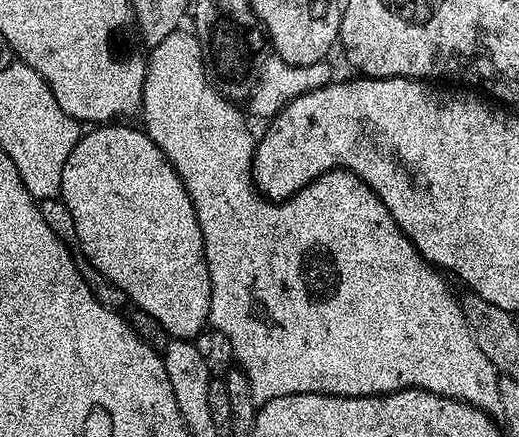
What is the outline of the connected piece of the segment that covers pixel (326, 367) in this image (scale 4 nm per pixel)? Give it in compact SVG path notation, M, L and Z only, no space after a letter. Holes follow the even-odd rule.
M178 28L171 32L167 40L148 51L140 113L145 114L145 133L165 153L167 160L183 180L187 196L191 196L199 228L203 232L205 259L211 280L208 325L214 326L229 341L229 346L237 357L236 365L251 384L253 401L264 404L279 396L296 394L334 394L344 398L366 398L376 394L393 394L397 390L425 390L425 382L433 382L433 378L437 378L437 386L441 386L441 366L445 366L445 382L453 382L453 370L457 370L457 382L461 382L461 378L465 378L469 370L473 370L473 378L477 378L477 358L473 358L473 366L465 362L465 346L474 346L475 336L471 336L471 328L463 316L460 301L455 294L453 298L448 284L441 279L444 277L422 258L421 253L413 247L413 242L397 227L383 200L379 200L376 192L365 182L359 181L351 171L338 168L320 174L314 182L307 184L298 194L291 195L284 202L270 202L257 193L252 181L255 134L249 131L244 116L237 111L238 107L218 92L209 75L205 73L200 37L185 29ZM449 358L457 358L457 366L453 366Z

